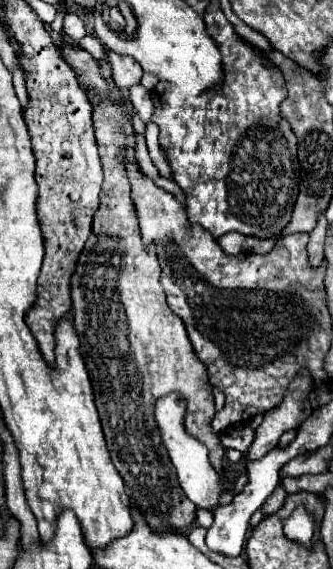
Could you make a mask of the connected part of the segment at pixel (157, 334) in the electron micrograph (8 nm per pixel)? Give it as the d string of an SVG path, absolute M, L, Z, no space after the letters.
M71 40L61 46L61 52L65 54L67 64L75 70L81 86L85 90L95 86L103 98L101 104L97 104L95 96L87 92L89 100L95 104L93 124L105 178L99 194L101 204L93 216L93 232L71 278L73 316L81 338L83 360L91 376L95 406L101 416L111 462L125 480L133 502L151 528L163 530L173 526L183 530L193 524L197 506L177 484L175 468L157 434L153 410L157 398L169 392L179 392L187 402L187 432L209 448L211 464L223 470L225 448L219 442L219 434L211 428L215 402L209 390L207 368L201 360L197 360L183 320L179 320L167 304L167 294L159 284L161 266L157 262L155 246L151 244L147 250L141 244L127 170L115 160L119 152L125 152L129 162L137 162L133 126L121 108L109 100L107 84L101 78L95 60Z

